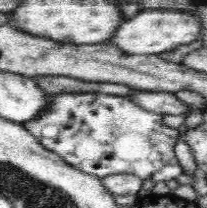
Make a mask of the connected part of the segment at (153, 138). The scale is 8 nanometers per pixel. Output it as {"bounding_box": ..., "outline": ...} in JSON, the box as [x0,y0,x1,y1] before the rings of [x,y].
{"bounding_box":[27,93,187,181],"outline":[[[63,93],[53,95],[53,106],[41,118],[27,122],[27,130],[45,145],[57,152],[69,164],[101,179],[119,173],[131,173],[151,181],[170,181],[185,176],[187,170],[175,155],[175,144],[180,137],[177,129],[167,127],[162,122],[162,114],[145,110],[125,96],[92,93]]]}

